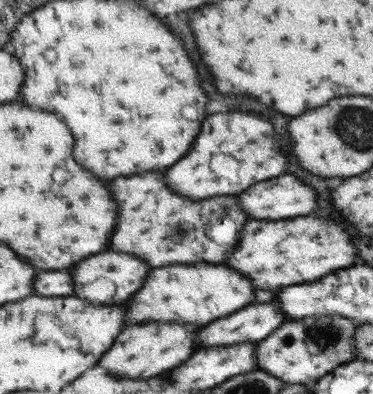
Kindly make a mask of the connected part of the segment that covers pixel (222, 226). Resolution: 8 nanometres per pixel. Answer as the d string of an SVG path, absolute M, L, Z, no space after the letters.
M142 173L132 177L118 177L110 181L110 189L114 199L120 205L120 221L112 233L110 249L138 256L140 260L148 262L153 268L172 266L173 264L193 264L208 262L222 264L230 253L236 251L238 239L244 225L250 221L250 214L242 210L236 196L214 196L201 200L190 198L180 199L181 195L174 193L164 181L160 173Z

